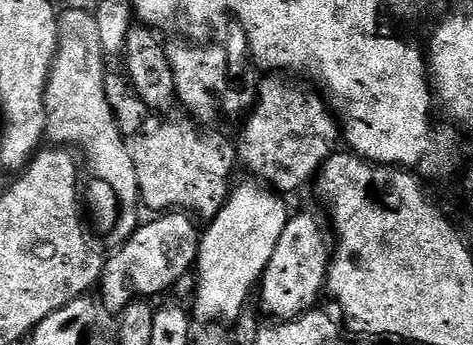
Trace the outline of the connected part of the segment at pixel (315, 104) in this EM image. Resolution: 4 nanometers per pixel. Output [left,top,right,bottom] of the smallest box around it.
[237,76,340,196]

